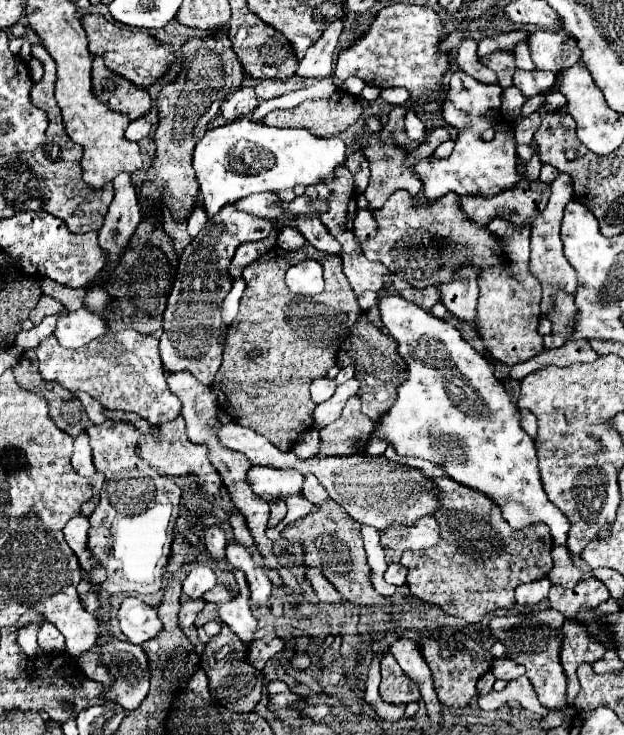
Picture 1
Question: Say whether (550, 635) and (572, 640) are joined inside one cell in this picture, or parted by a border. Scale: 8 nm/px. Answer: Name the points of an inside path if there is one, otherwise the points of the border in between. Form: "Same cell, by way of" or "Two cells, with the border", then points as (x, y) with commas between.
Two cells, with the border (566, 619), (562, 627), (563, 639), (561, 642), (560, 663), (567, 677), (567, 702), (573, 705)

